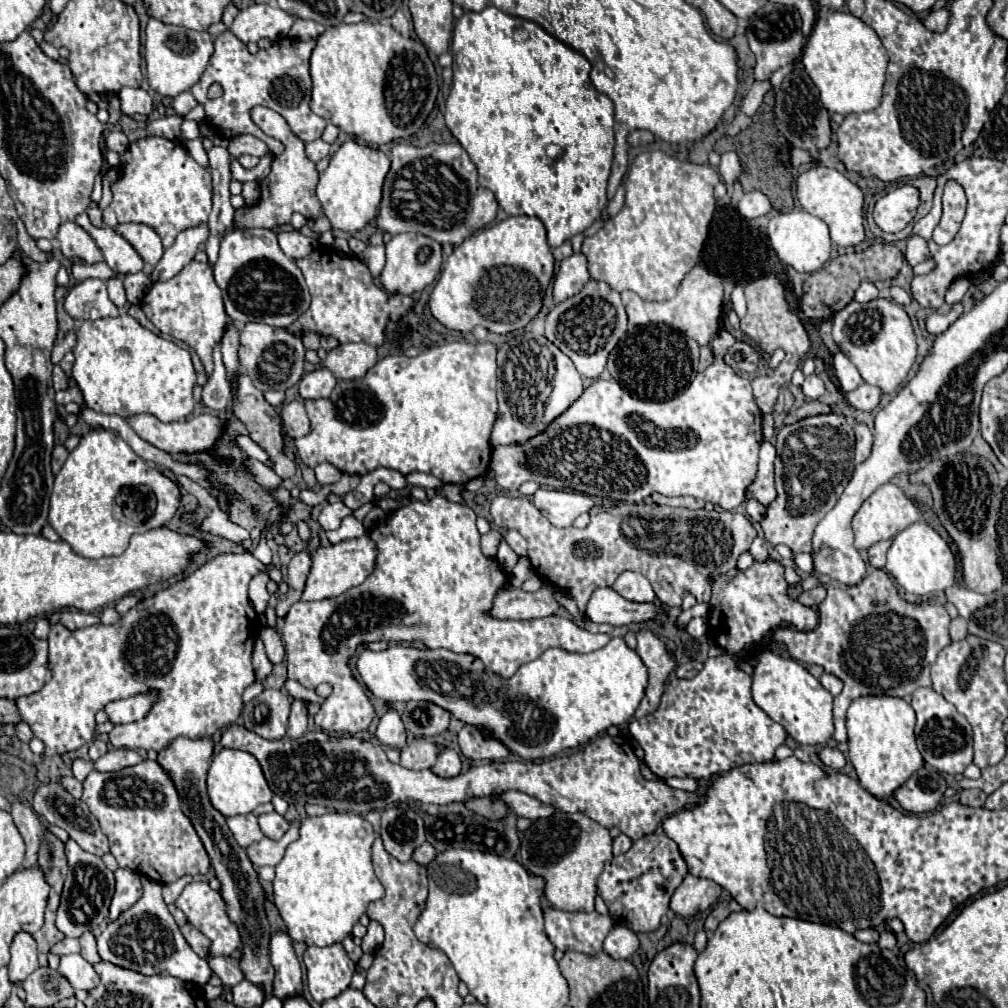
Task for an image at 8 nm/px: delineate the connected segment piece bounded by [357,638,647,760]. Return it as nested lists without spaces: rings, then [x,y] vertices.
[[[611,638],[607,646],[589,654],[549,648],[537,660],[523,664],[509,680],[485,672],[485,666],[471,654],[445,652],[443,648],[419,650],[401,644],[389,644],[389,648],[381,652],[365,648],[357,658],[357,670],[373,696],[385,702],[429,700],[449,710],[465,724],[485,724],[485,728],[493,728],[493,732],[497,732],[497,736],[501,736],[501,740],[509,744],[509,750],[523,760],[545,760],[565,748],[577,748],[587,744],[591,738],[595,738],[599,732],[605,732],[609,726],[619,726],[627,722],[643,700],[647,686],[647,668],[639,654],[631,650],[623,638]]]

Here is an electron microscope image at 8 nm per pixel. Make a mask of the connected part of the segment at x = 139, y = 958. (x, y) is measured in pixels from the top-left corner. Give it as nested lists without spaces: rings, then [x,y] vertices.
[[[141,876],[143,884],[143,896],[125,910],[115,922],[109,922],[107,928],[97,938],[97,950],[103,960],[109,960],[121,968],[131,968],[141,974],[171,974],[175,978],[181,978],[185,982],[193,984],[207,984],[213,976],[209,964],[205,964],[203,958],[199,958],[191,946],[181,936],[173,916],[167,910],[167,904],[161,896],[161,884]]]

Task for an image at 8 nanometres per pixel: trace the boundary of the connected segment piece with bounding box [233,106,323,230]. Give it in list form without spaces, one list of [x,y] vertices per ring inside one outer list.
[[[257,106],[257,108],[253,108],[251,116],[253,116],[253,122],[267,136],[276,138],[285,144],[285,152],[281,156],[275,156],[269,176],[259,182],[261,196],[259,196],[257,204],[253,204],[249,208],[249,214],[235,214],[233,228],[267,228],[267,230],[271,230],[275,226],[289,224],[293,212],[303,214],[307,220],[315,220],[315,218],[323,216],[321,204],[315,196],[315,186],[317,186],[317,180],[319,180],[319,172],[317,172],[315,164],[305,156],[305,144],[291,132],[287,120],[281,114],[273,112],[271,108]]]

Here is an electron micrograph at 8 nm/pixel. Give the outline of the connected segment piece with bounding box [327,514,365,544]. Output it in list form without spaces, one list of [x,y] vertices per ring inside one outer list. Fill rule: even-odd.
[[[349,514],[341,520],[341,526],[337,530],[327,532],[327,540],[331,544],[337,544],[337,542],[343,542],[343,540],[349,540],[349,538],[359,538],[363,534],[365,534],[363,524],[353,514]]]

